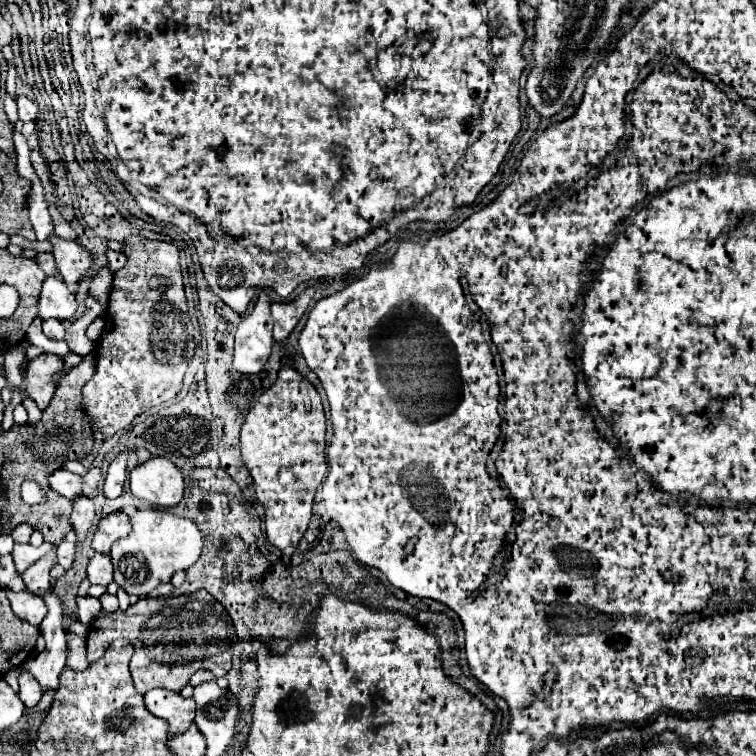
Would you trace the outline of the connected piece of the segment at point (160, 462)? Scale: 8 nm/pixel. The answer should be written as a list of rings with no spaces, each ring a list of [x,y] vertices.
[[[149,458],[129,474],[133,496],[159,506],[169,508],[183,498],[183,474],[167,458]]]

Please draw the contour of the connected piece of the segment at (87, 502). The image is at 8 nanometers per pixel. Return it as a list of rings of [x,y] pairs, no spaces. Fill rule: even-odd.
[[[77,496],[73,498],[73,512],[71,512],[71,526],[77,536],[77,544],[83,544],[89,528],[93,526],[93,516],[95,516],[95,504],[87,496]]]

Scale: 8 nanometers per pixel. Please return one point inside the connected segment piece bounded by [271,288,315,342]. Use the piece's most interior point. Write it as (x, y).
(286, 316)

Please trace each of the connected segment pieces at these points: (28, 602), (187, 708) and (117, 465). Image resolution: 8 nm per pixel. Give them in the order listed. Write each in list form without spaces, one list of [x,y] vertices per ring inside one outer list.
[[[4,589],[8,599],[11,603],[13,612],[33,624],[33,626],[41,626],[41,620],[45,618],[45,612],[47,612],[47,604],[45,604],[45,598],[43,594],[33,594],[33,592],[13,592],[11,590]]]
[[[161,688],[145,694],[145,708],[169,724],[169,738],[183,734],[195,716],[193,698],[183,698],[177,692],[165,692]]]
[[[121,452],[109,466],[107,478],[103,484],[103,496],[105,498],[117,498],[123,494],[127,478],[127,452]]]

